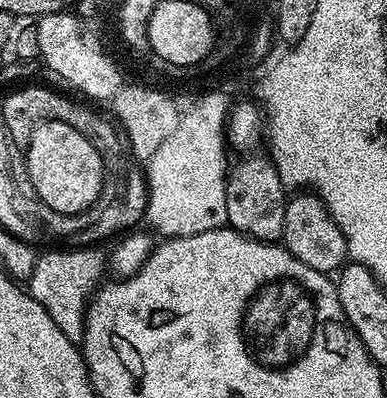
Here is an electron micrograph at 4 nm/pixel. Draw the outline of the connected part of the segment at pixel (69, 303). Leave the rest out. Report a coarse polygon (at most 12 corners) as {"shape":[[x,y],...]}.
{"shape":[[101,244],[41,252],[28,290],[79,344]]}

